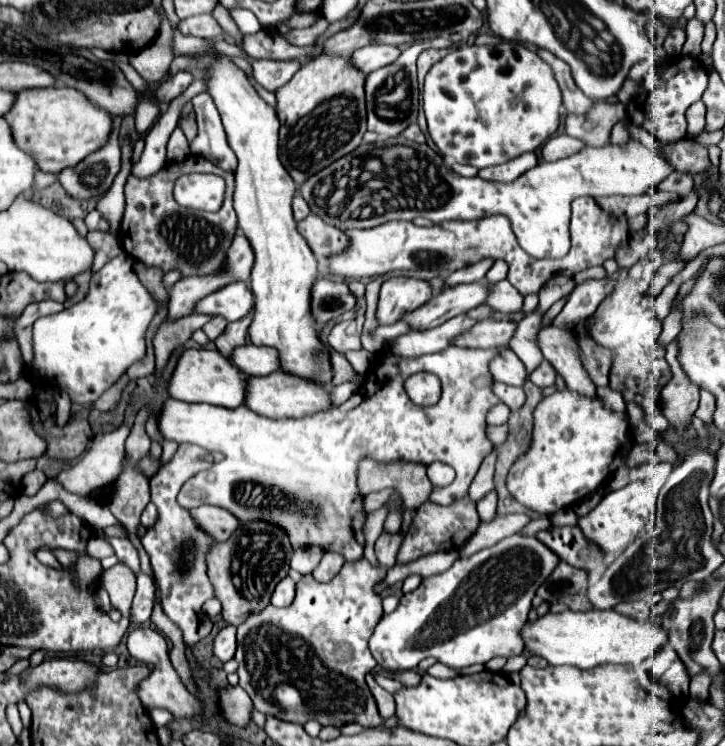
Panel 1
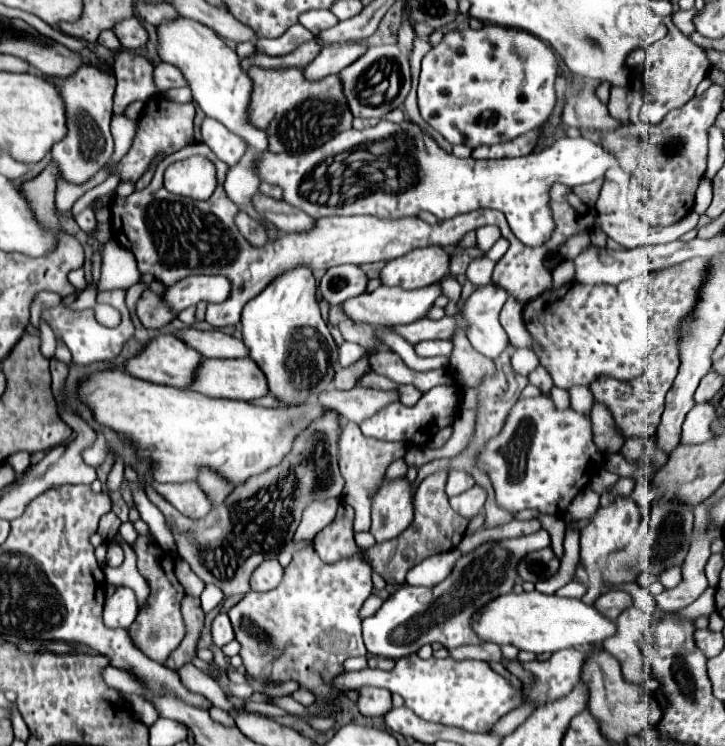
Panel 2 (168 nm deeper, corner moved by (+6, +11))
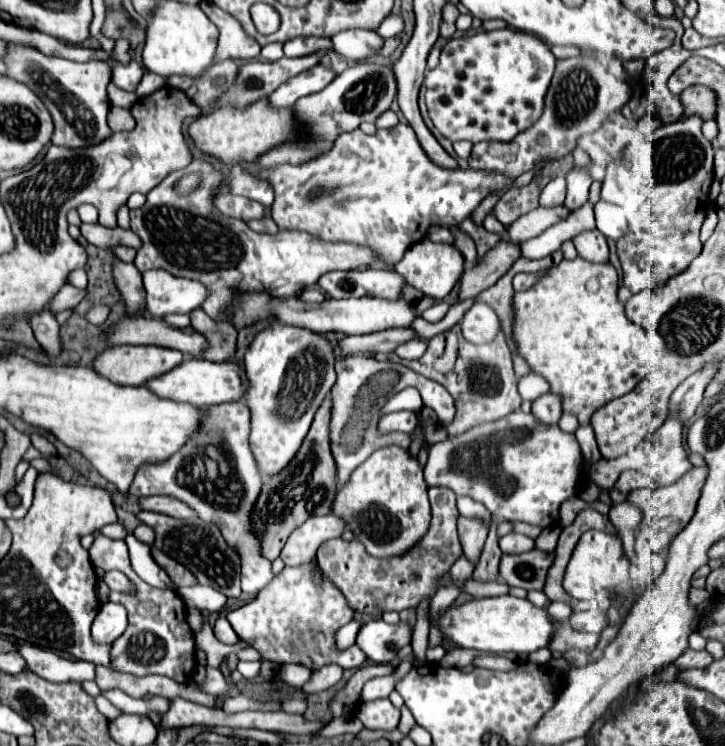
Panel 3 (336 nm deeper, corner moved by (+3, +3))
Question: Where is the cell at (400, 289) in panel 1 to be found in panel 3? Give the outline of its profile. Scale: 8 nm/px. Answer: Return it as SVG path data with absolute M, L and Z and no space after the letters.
M422 239L422 241L418 241L418 245L412 245L404 253L402 261L398 261L398 265L394 269L396 269L398 275L404 277L404 281L408 285L416 287L426 297L444 299L452 291L452 287L456 285L456 281L460 279L462 269L464 269L464 259L462 259L462 253L454 245L432 243L430 239Z

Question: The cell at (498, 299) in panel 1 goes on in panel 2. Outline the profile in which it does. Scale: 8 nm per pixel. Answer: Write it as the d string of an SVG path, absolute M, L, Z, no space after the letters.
M485 255L477 257L467 267L467 279L473 285L489 285L491 275L493 275L493 267L495 267L495 261L491 261L489 257L485 257Z

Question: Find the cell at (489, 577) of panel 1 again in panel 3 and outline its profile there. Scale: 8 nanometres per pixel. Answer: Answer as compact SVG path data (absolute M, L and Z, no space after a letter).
M372 619L362 625L356 645L374 663L396 663L398 651L412 643L412 631L406 621L390 625L382 619Z

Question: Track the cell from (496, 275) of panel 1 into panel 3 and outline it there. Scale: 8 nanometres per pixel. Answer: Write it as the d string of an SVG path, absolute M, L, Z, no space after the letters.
M538 207L532 213L526 213L524 217L520 217L518 221L514 221L508 231L506 231L506 239L512 243L522 243L526 239L538 237L540 233L544 233L550 225L562 221L568 217L568 209L562 207Z

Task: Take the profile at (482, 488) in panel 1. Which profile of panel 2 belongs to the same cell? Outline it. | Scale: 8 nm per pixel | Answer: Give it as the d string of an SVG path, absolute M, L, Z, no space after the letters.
M473 485L467 493L461 493L457 497L449 499L451 507L467 519L473 519L475 515L479 515L483 511L483 503L485 503L485 491L477 485Z

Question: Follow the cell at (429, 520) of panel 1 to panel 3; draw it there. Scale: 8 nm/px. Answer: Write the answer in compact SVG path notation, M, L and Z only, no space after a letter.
M446 487L428 489L432 505L432 521L422 539L406 553L396 557L374 557L366 553L360 541L344 541L342 537L330 539L318 549L318 565L334 581L334 585L346 595L350 607L358 613L380 617L384 611L414 609L424 597L432 597L436 591L436 579L448 571L462 555L462 545L456 531L456 495Z

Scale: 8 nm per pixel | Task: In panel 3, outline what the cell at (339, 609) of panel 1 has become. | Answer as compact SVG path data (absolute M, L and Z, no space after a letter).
M316 561L300 567L284 567L262 593L240 609L230 611L226 619L242 641L260 651L262 661L276 665L298 663L312 673L330 663L342 669L362 667L366 655L358 645L348 649L336 647L336 631L354 619L354 611L346 605L342 591L324 573L320 573L320 583L316 583L316 569Z

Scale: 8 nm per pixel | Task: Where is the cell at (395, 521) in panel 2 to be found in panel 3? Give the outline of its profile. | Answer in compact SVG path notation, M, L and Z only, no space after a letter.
M384 447L374 451L350 477L350 481L340 487L334 509L338 517L342 517L348 523L348 529L356 533L356 539L364 543L366 551L372 553L374 557L392 557L392 555L402 555L408 551L428 529L430 525L430 503L428 503L428 485L424 483L422 469L416 459L408 455L408 451L400 447Z

